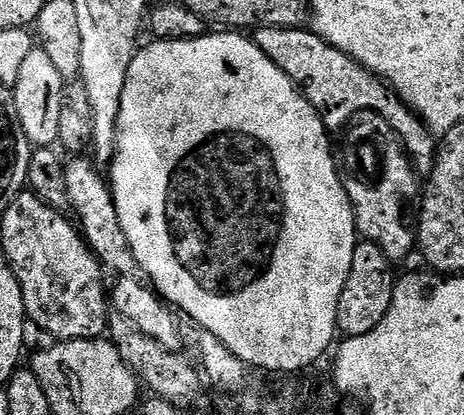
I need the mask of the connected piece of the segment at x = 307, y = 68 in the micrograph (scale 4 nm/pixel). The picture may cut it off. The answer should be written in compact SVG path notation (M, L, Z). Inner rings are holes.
M306 27L257 28L254 29L253 39L260 50L301 89L304 98L313 106L313 110L317 110L328 130L335 130L342 124L344 127L359 112L375 112L389 122L416 172L430 173L435 162L436 137L421 117L378 76L372 76L368 68L361 67L356 60Z

